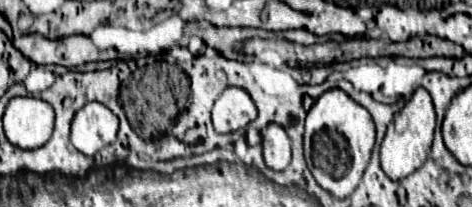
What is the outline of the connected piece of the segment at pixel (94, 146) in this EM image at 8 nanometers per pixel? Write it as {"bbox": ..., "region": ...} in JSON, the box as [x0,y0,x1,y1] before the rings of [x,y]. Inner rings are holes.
{"bbox":[71,103,119,155],"region":[[[103,103],[83,105],[71,121],[71,145],[83,155],[95,155],[107,145],[115,143],[119,119]]]}

